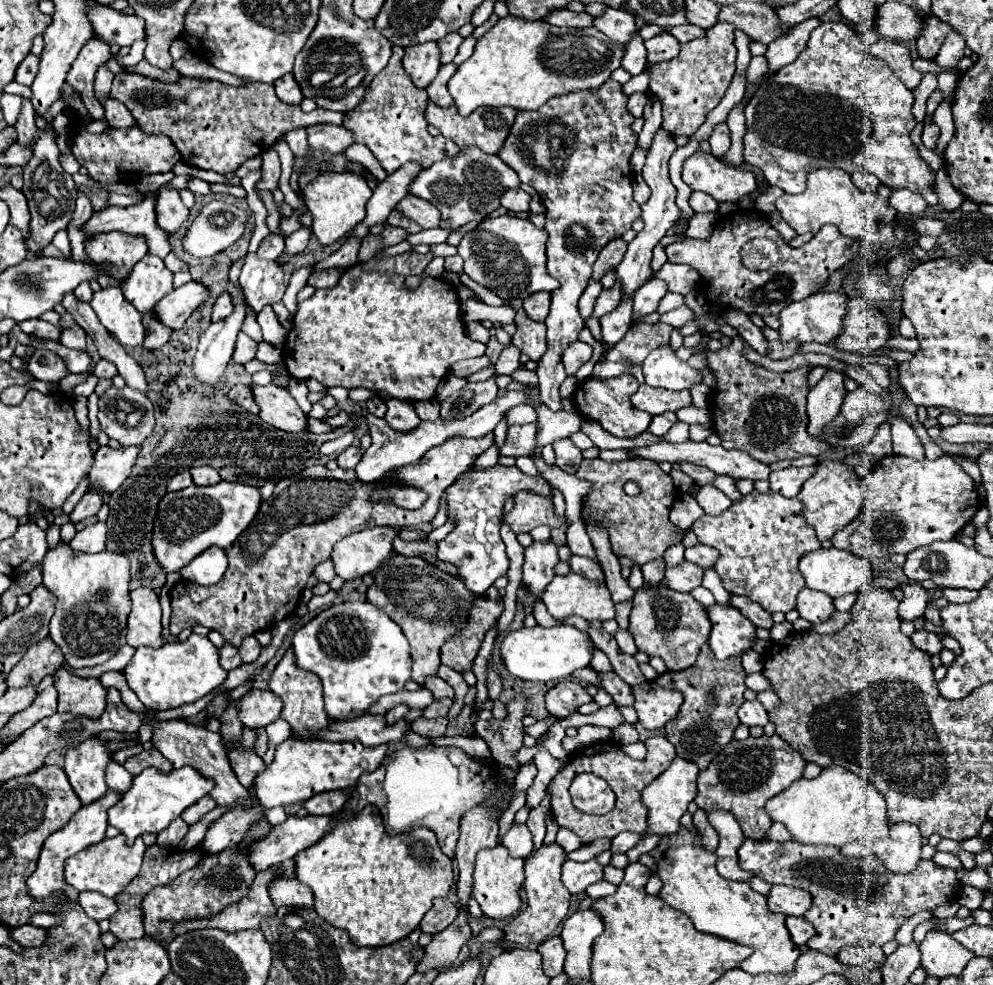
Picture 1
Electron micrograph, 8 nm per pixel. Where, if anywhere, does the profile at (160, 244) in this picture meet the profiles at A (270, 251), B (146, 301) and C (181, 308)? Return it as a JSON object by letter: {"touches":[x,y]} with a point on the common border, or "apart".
{"A":"apart","B":{"touches":[157,256]},"C":"apart"}

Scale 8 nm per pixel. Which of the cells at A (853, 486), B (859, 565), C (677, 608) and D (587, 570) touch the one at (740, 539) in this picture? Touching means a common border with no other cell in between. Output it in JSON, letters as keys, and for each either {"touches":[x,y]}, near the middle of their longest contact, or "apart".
{"A":{"touches":[806,520]},"B":{"touches":[798,565]},"C":"apart","D":"apart"}

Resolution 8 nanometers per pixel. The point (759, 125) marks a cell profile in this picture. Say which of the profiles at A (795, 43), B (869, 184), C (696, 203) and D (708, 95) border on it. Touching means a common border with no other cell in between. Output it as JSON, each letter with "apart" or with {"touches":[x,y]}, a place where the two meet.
{"A":{"touches":[797,55]},"B":{"touches":[869,172]},"C":"apart","D":"apart"}

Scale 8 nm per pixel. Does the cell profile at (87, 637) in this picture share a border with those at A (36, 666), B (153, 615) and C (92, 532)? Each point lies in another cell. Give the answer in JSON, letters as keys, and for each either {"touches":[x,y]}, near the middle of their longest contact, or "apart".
{"A":{"touches":[58,646]},"B":{"touches":[128,616]},"C":{"touches":[83,551]}}

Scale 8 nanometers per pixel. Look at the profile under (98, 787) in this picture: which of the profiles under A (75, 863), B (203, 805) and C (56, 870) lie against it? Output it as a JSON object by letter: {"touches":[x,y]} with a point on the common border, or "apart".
{"A":"apart","B":"apart","C":{"touches":[97,799]}}

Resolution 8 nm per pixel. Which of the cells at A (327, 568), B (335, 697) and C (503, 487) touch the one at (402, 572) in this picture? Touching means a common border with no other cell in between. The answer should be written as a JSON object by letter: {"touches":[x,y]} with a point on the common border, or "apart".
{"A":"apart","B":{"touches":[401,630]},"C":{"touches":[467,587]}}

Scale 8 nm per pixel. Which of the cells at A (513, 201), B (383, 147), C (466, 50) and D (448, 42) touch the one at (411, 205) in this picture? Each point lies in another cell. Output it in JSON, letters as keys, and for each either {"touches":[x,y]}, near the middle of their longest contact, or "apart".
{"A":"apart","B":"apart","C":"apart","D":"apart"}

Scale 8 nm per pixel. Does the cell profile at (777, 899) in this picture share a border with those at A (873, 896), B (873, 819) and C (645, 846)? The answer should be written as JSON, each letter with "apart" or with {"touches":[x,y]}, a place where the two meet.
{"A":{"touches":[799,888]},"B":"apart","C":"apart"}

